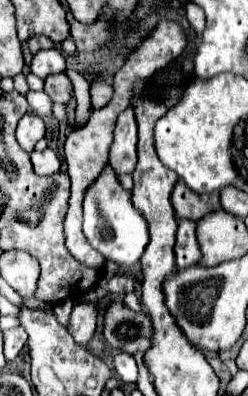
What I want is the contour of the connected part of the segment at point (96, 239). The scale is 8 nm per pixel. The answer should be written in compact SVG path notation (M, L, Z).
M109 163L101 169L101 175L85 191L83 233L89 245L97 249L107 261L113 261L117 267L135 265L149 243L147 221L145 217L141 217L141 211L135 209L131 201L131 193L123 189L117 171Z

